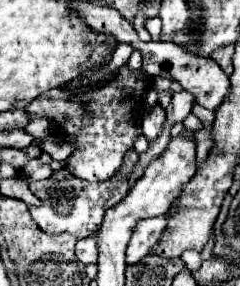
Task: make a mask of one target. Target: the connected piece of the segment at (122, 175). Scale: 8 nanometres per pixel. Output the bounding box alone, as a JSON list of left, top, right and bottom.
[30,149,138,239]

